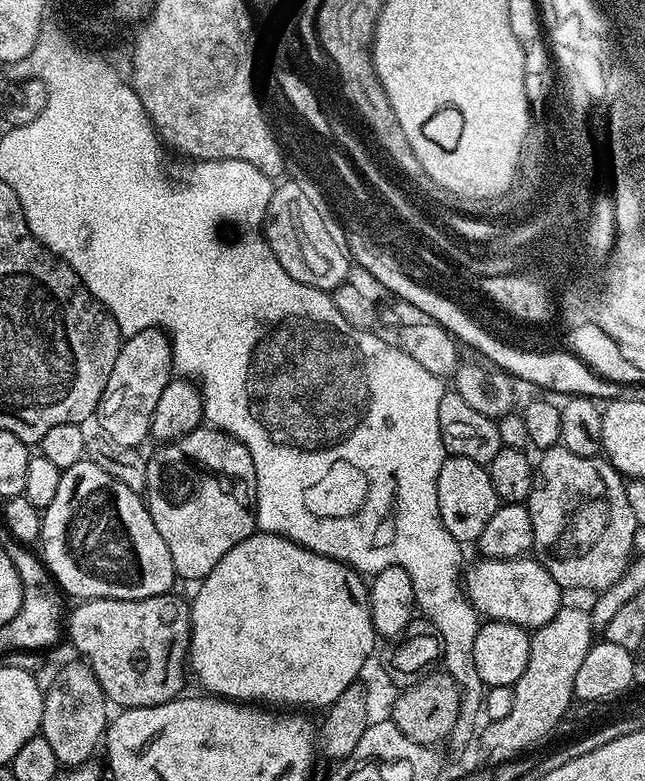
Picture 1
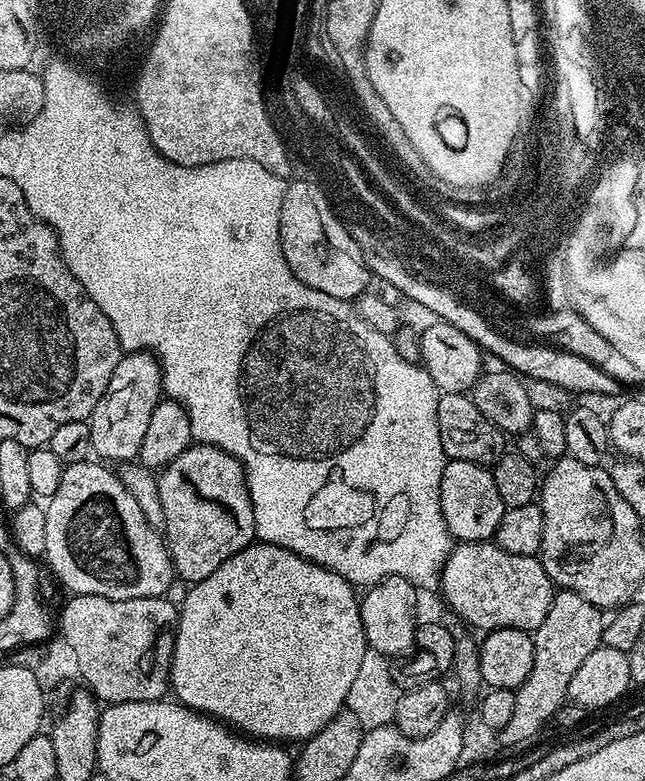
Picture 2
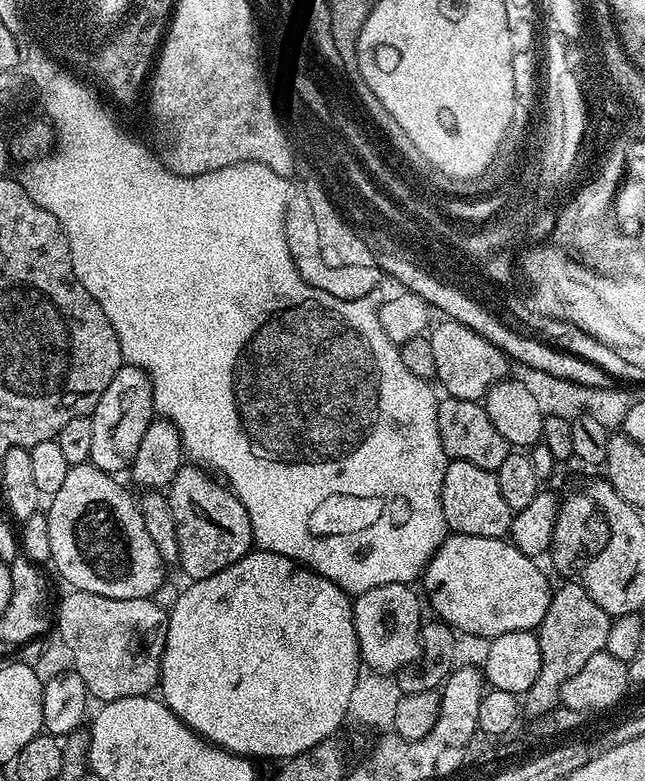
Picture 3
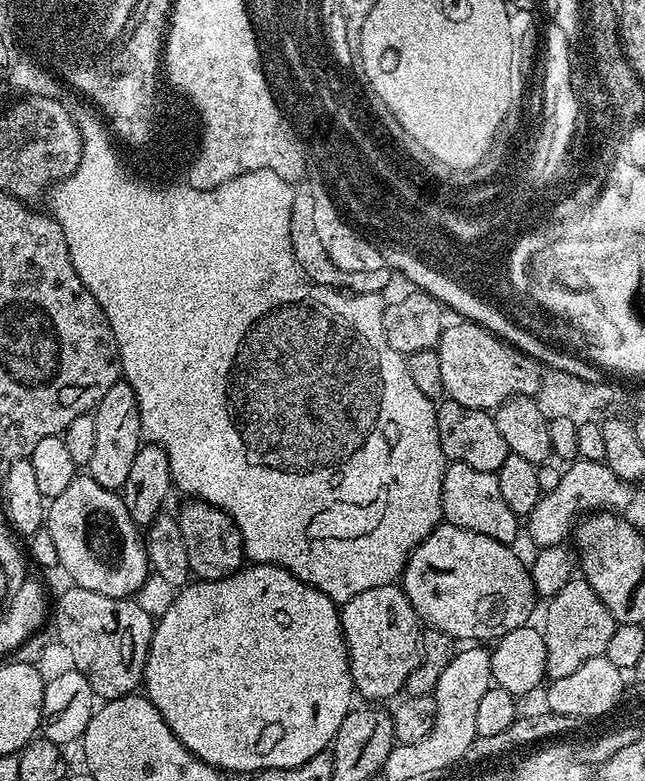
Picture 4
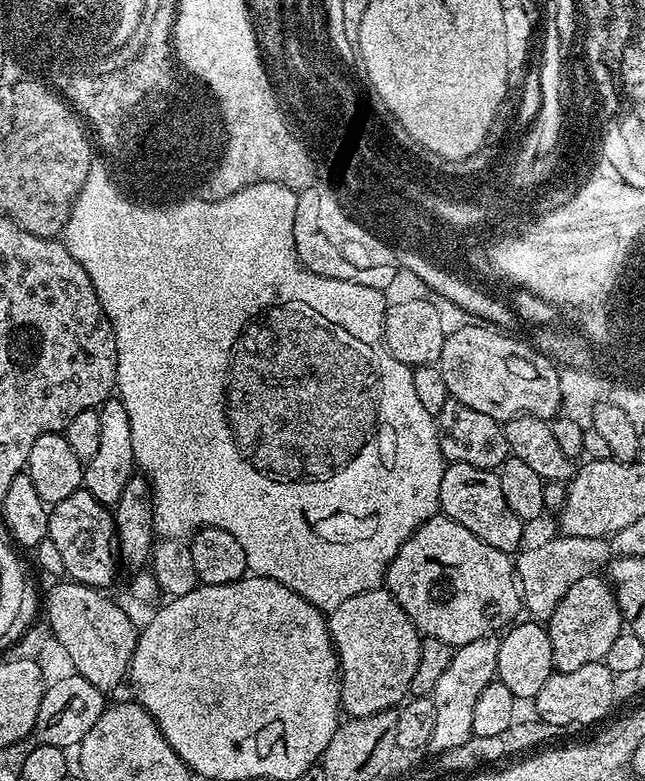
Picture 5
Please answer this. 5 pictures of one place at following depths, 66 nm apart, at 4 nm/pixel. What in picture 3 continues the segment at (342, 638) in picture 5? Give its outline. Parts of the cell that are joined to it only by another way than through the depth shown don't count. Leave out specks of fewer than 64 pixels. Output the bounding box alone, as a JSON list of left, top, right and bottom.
[352,582,422,674]

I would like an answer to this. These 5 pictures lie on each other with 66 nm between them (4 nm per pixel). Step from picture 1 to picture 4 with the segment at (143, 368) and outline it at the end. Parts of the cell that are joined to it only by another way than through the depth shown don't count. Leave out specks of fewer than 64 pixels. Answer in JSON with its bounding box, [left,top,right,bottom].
[86,380,142,489]

